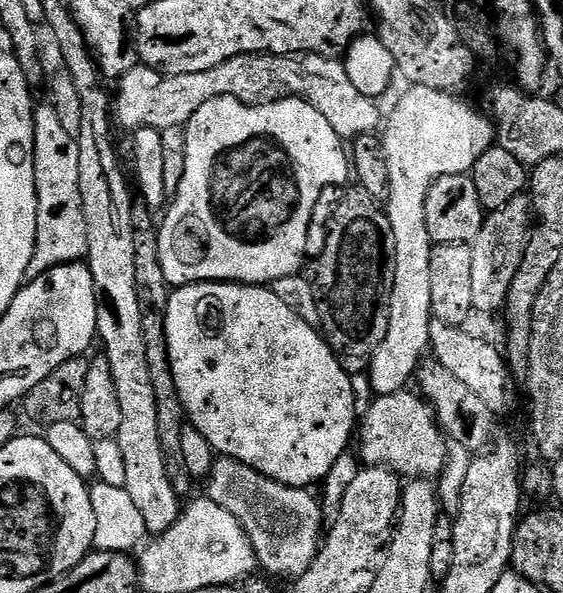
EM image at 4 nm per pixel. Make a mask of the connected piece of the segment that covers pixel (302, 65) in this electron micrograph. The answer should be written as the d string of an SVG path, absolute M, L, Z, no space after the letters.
M244 53L225 64L211 68L208 71L198 72L180 72L173 73L176 80L188 80L188 115L192 117L197 112L198 107L207 101L212 101L220 96L232 96L244 104L269 104L282 99L291 99L298 97L314 106L316 110L330 126L333 126L335 132L343 140L353 140L357 136L365 135L377 131L382 124L382 112L375 105L375 99L371 96L362 94L360 90L355 89L348 75L345 74L343 63L331 56L322 56L316 53L305 53L302 57L276 56L268 53Z

